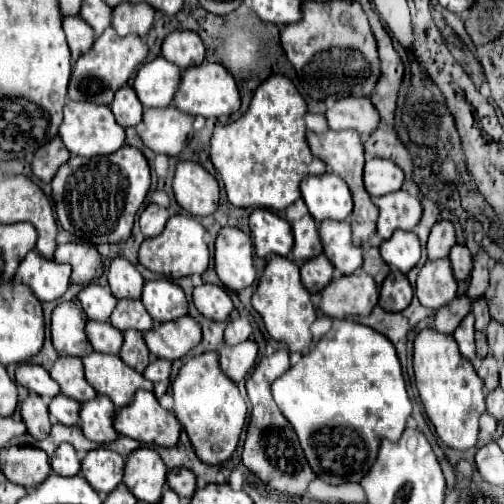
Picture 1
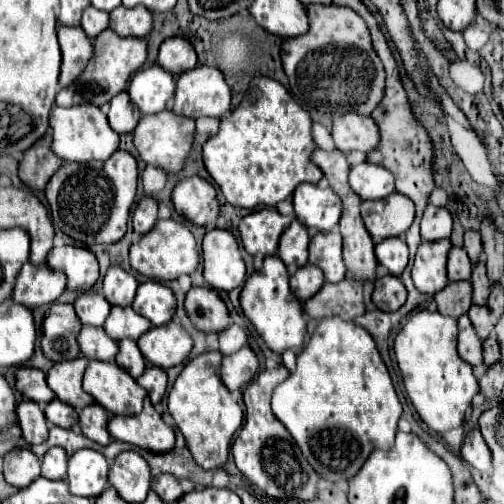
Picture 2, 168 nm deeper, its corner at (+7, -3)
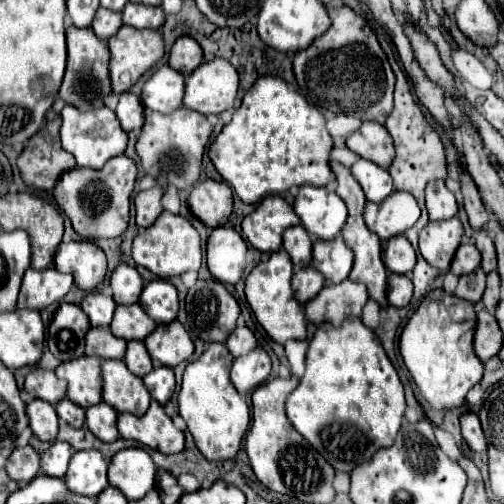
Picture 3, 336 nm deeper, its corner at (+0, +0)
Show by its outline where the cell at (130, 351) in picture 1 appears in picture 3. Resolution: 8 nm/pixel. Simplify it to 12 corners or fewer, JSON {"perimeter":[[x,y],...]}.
{"perimeter":[[127,341],[125,363],[143,377],[151,371],[151,357],[143,341]]}

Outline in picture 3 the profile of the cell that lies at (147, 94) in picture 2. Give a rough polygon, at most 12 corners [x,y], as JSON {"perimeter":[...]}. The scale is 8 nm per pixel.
{"perimeter":[[161,65],[143,85],[147,109],[171,113],[183,103],[185,77]]}

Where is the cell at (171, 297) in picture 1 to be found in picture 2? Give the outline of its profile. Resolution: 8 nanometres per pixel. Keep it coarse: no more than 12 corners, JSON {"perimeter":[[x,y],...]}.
{"perimeter":[[156,280],[138,286],[132,308],[152,326],[174,318],[176,296]]}

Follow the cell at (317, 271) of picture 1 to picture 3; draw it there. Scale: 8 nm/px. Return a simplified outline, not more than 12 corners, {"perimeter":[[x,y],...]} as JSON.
{"perimeter":[[313,267],[293,275],[293,291],[299,303],[313,299],[325,279]]}

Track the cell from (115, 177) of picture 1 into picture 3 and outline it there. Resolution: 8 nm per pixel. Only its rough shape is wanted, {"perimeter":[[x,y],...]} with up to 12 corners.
{"perimeter":[[117,155],[103,169],[73,167],[55,201],[85,239],[129,225],[137,165]]}

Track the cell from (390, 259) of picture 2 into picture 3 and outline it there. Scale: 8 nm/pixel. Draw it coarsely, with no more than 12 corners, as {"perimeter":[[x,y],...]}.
{"perimeter":[[405,235],[385,241],[381,259],[391,273],[415,267],[415,249]]}

